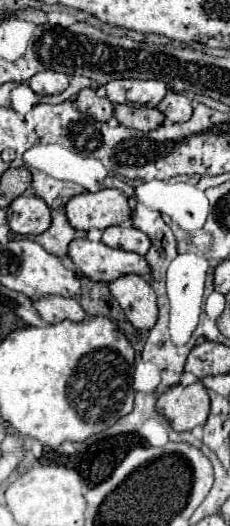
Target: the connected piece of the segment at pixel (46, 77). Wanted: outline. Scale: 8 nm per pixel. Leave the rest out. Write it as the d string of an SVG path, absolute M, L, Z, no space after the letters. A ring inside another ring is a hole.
M41 71L29 79L29 87L37 95L57 95L65 91L69 85L69 77L65 73L55 73L55 71Z

